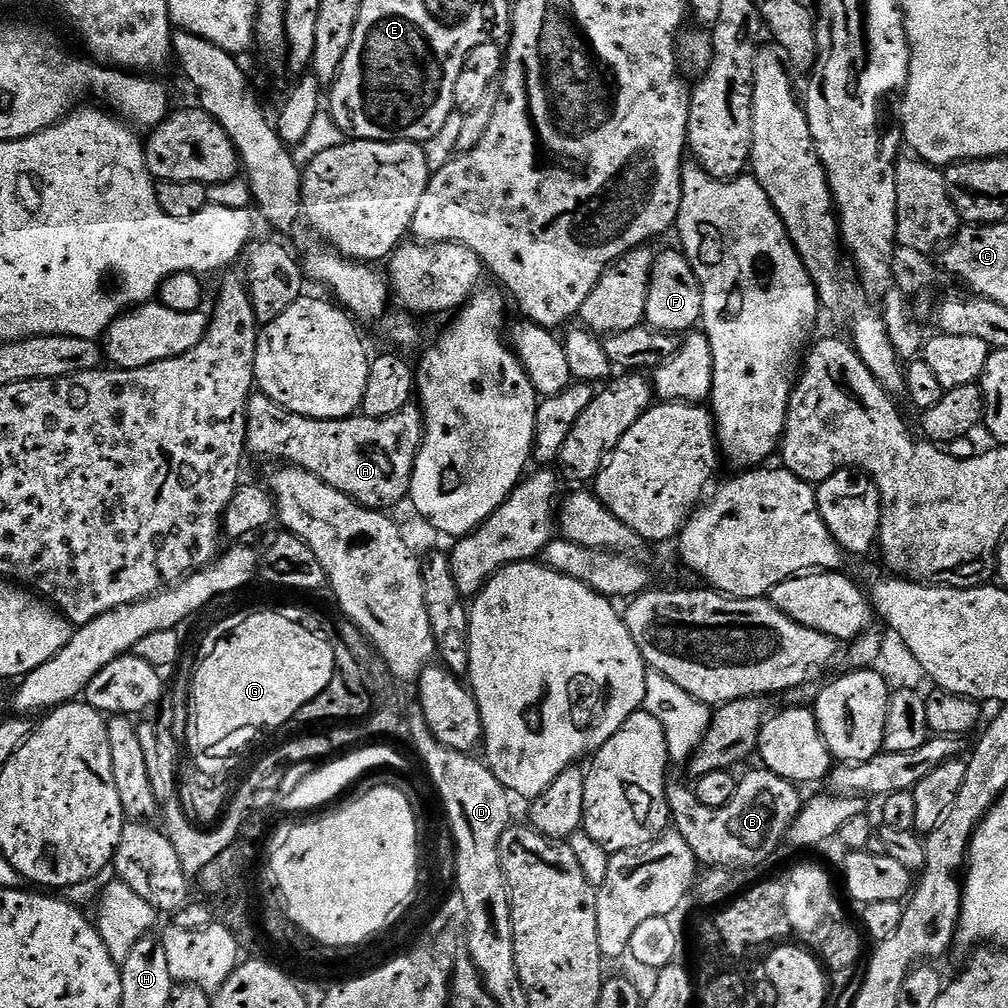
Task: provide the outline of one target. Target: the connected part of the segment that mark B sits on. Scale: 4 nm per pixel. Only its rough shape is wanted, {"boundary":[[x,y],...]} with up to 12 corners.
{"boundary":[[756,766],[734,798],[702,806],[669,783],[668,814],[701,865],[760,864],[802,807]]}

